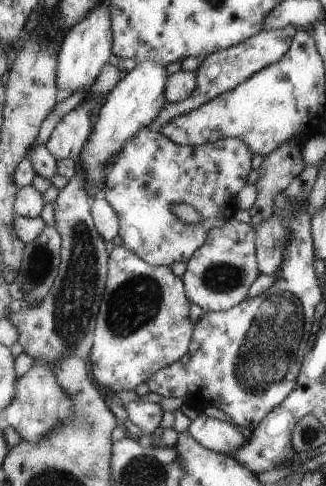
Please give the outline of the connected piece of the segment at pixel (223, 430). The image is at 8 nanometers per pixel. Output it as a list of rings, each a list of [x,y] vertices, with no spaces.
[[[199,412],[190,422],[187,430],[203,448],[214,453],[227,454],[227,456],[232,456],[245,440],[235,426],[218,419],[205,417],[202,412]]]

